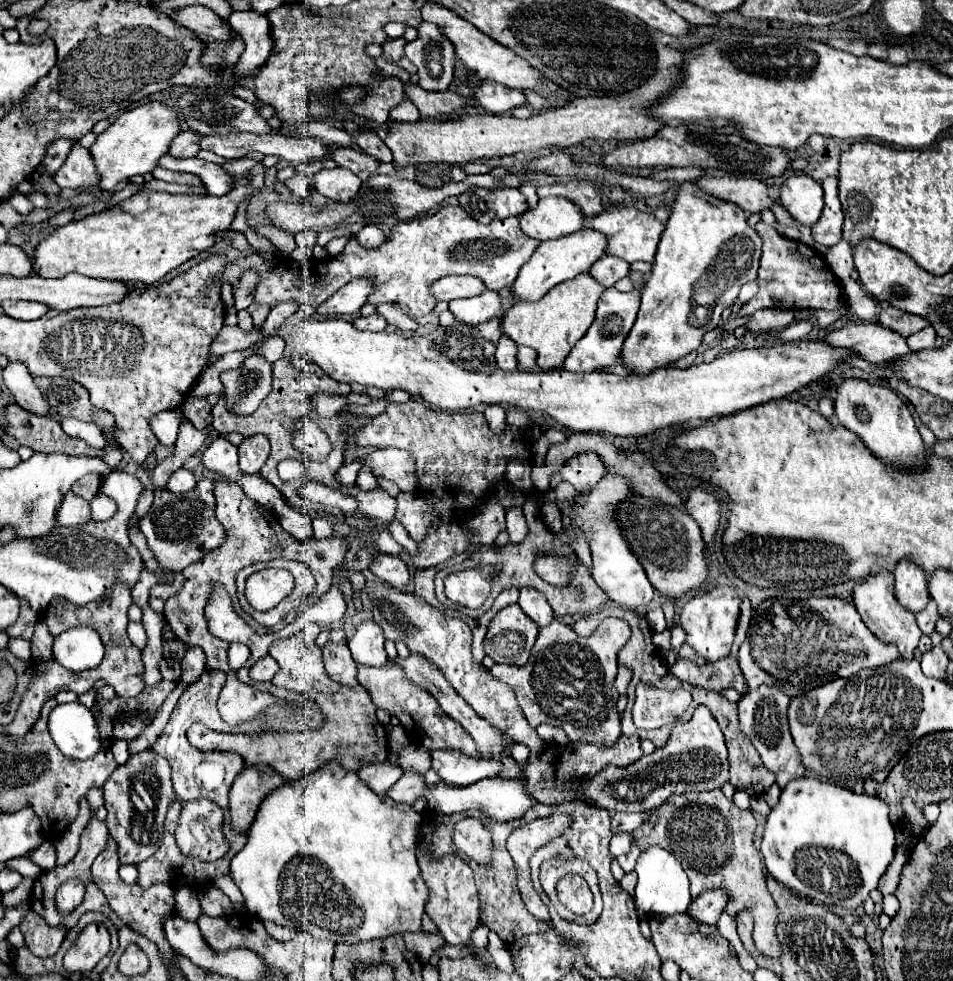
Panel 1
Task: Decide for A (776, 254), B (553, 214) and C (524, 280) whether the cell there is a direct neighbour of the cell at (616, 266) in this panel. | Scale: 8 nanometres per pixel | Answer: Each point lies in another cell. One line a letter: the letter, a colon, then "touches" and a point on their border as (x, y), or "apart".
A: apart
B: apart
C: touches (595, 261)

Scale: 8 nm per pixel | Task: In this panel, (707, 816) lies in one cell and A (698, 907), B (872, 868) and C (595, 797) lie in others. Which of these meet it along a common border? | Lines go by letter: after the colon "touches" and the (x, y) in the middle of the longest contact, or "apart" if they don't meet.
A: touches (715, 889)
B: touches (762, 860)
C: touches (686, 792)

